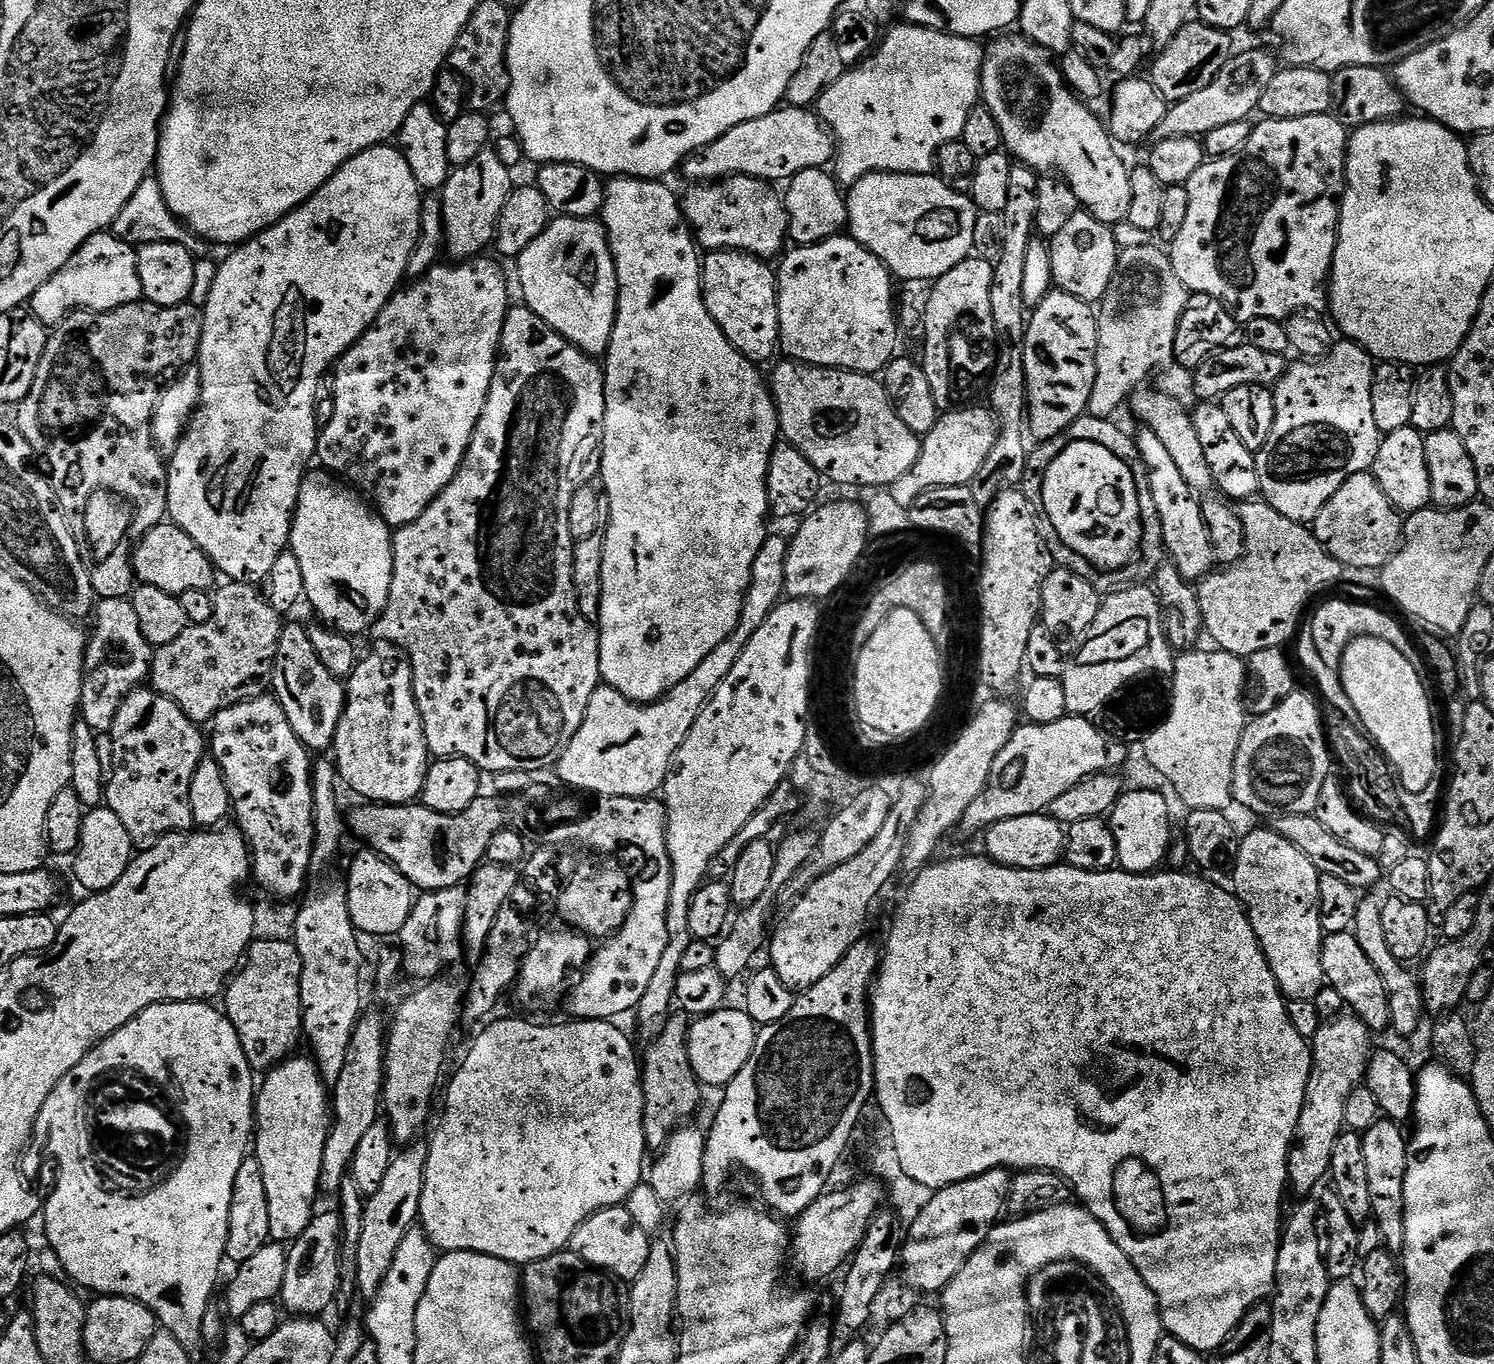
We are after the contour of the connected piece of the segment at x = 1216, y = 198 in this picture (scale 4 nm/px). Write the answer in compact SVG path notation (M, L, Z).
M1335 115L1326 116L1307 116L1306 118L1290 118L1289 120L1269 120L1261 119L1261 124L1257 123L1253 127L1250 134L1250 142L1246 142L1246 146L1242 146L1242 150L1238 154L1234 154L1230 158L1222 158L1221 160L1208 160L1200 169L1198 174L1194 174L1194 178L1190 178L1186 185L1190 194L1190 210L1186 214L1186 222L1182 225L1182 230L1178 230L1178 234L1170 241L1170 259L1174 274L1178 274L1178 278L1182 278L1182 282L1187 286L1189 293L1199 294L1201 296L1212 296L1215 300L1221 300L1223 304L1227 304L1232 310L1232 315L1241 322L1247 322L1254 318L1274 318L1275 320L1287 321L1290 317L1296 315L1297 312L1307 310L1312 314L1320 314L1329 307L1330 304L1330 277L1332 274L1332 259L1336 253L1336 239L1340 237L1340 201L1344 199L1344 189L1346 187L1346 166L1348 165L1348 137L1349 129L1343 120Z

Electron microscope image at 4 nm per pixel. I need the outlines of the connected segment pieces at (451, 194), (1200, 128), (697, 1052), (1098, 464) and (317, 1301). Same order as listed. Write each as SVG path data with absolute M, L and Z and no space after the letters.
M495 151L478 154L467 166L453 168L442 189L444 206L444 247L456 262L475 260L495 241L496 227L514 187L513 173L504 166Z
M1256 48L1253 52L1244 52L1233 55L1232 59L1222 66L1218 78L1210 82L1210 86L1204 87L1203 90L1197 90L1190 94L1190 98L1182 98L1175 101L1169 107L1168 113L1162 118L1162 122L1156 127L1154 136L1157 141L1177 140L1194 136L1202 138L1210 134L1210 130L1227 126L1230 122L1242 122L1249 119L1260 107L1262 94L1266 86L1274 78L1278 71L1278 63L1268 52Z
M725 1006L714 1014L701 1016L691 1021L688 1029L688 1057L701 1085L713 1084L717 1090L723 1089L746 1066L756 1045L758 1026L743 1007Z
M1074 441L1063 445L1059 450L1061 452L1049 462L1048 469L1043 469L1042 472L1044 478L1043 515L1048 516L1050 522L1054 524L1054 528L1058 530L1058 535L1062 538L1062 542L1066 542L1066 546L1070 550L1082 554L1082 558L1086 558L1098 570L1103 570L1107 573L1127 567L1128 564L1137 559L1138 553L1141 551L1141 540L1143 538L1143 524L1139 510L1140 491L1137 488L1137 473L1133 472L1131 466L1128 465L1126 461L1123 461L1120 457L1116 457L1110 450L1106 450L1105 446L1100 446L1096 441Z
M335 1211L313 1215L308 1229L291 1241L286 1262L286 1282L278 1300L285 1313L296 1318L316 1318L336 1303L339 1286L341 1220Z

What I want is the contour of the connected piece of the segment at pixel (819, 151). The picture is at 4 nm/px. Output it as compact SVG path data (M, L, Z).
M781 106L775 112L734 130L726 130L714 143L707 144L699 152L688 157L682 165L682 173L697 185L723 180L729 176L753 176L769 182L788 182L811 168L827 169L833 163L838 145L827 124L815 111L807 108Z

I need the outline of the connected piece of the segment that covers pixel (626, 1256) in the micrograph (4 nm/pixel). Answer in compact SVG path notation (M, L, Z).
M617 1206L586 1218L586 1222L574 1230L570 1250L581 1256L591 1268L598 1268L617 1281L631 1282L642 1274L642 1266L646 1266L646 1258L650 1254L650 1236L638 1222L634 1222L627 1207Z

